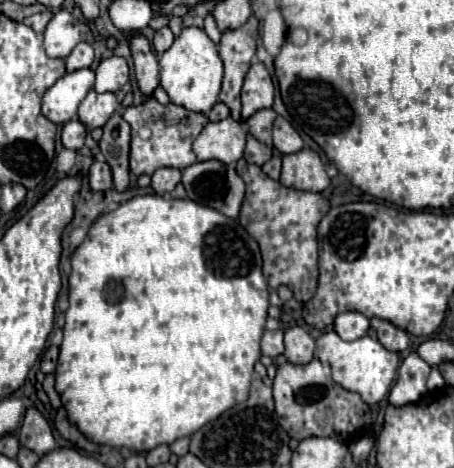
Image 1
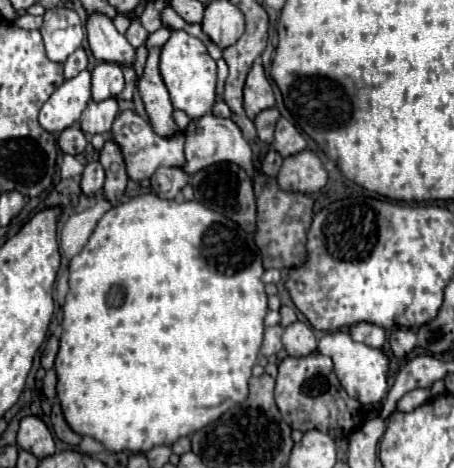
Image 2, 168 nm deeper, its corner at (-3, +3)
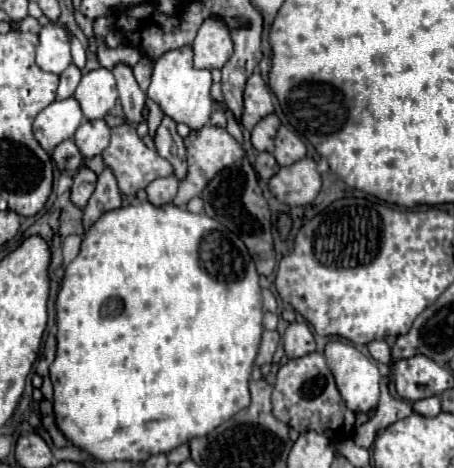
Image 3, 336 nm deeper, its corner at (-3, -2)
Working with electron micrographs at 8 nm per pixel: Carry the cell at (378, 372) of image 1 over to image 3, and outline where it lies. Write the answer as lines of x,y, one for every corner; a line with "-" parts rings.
342,339
331,340
325,346
325,358
327,366
335,376
337,388
347,404
349,410
353,412
371,412
377,408
379,402
379,384
381,384
381,374
376,361
370,356
359,351
351,342

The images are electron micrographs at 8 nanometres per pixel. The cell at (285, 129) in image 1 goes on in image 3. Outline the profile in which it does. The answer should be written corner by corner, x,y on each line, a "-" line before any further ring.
281,126
275,136
275,152
273,152
277,164
289,166
291,162
297,162
299,158
303,158
305,152
307,152
305,144
299,140
299,136
289,128

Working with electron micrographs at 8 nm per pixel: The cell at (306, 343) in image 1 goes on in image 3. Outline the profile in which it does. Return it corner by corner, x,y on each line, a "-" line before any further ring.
301,322
289,324
283,336
283,346
285,346
287,358
301,358
305,354
315,352
315,340
309,326

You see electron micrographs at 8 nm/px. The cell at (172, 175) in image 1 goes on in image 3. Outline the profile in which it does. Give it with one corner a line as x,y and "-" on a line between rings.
167,176
167,178
157,178
153,180
145,190
147,190
147,200
155,206
161,206
161,204
169,204
175,194
177,194
177,188
179,188
179,182
175,176

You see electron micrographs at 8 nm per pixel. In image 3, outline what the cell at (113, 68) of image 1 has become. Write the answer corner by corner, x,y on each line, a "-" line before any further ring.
105,68
87,72
81,78
73,98
79,102
79,106
83,106
83,116
87,120
107,116
117,104
117,84
113,74

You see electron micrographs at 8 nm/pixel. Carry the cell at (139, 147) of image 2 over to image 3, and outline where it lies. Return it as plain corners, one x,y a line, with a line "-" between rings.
129,122
111,128
111,144
103,150
101,156
105,166
115,174
121,194
135,194
139,188
147,188
147,184
151,184
155,178
173,174
173,166
167,160
163,160
157,154
157,150
145,146
143,140
137,136
135,126

